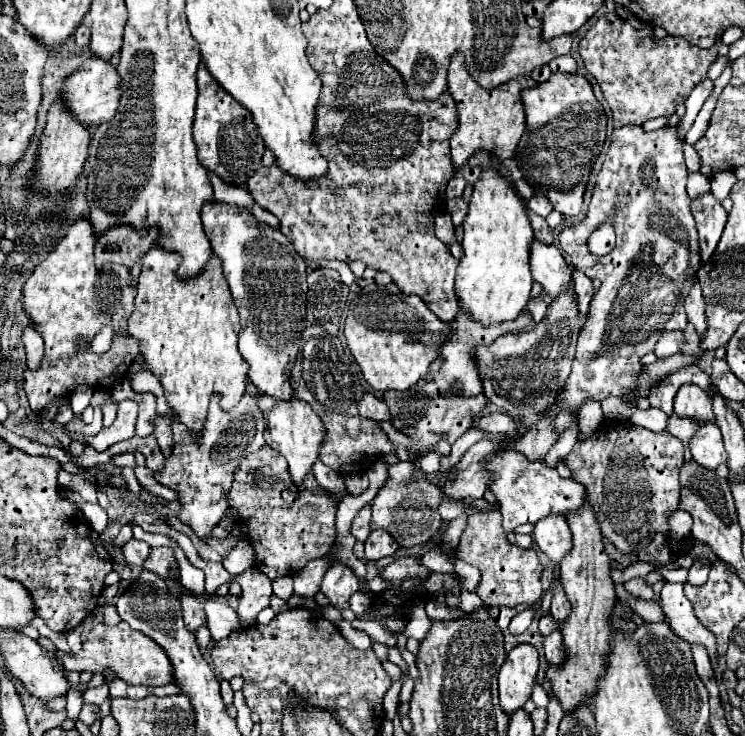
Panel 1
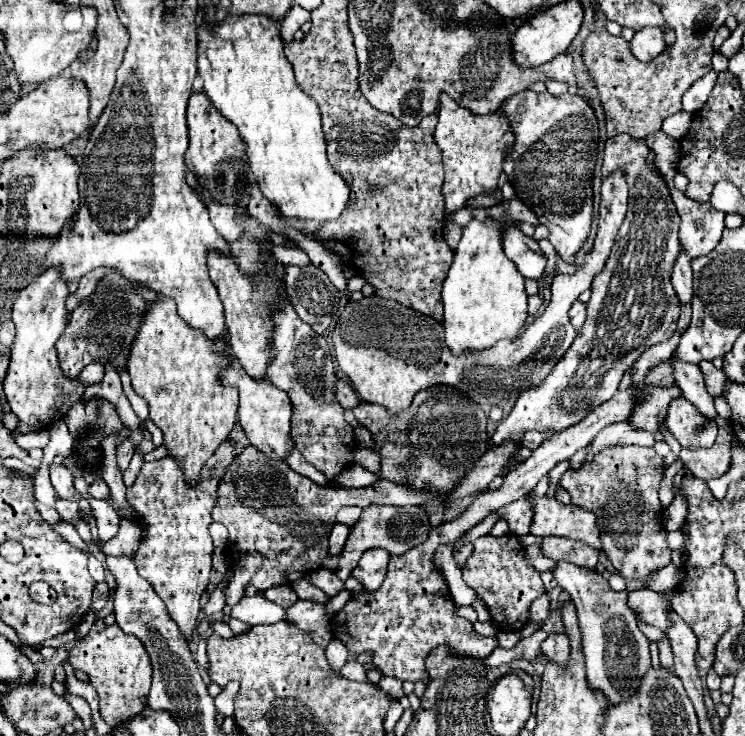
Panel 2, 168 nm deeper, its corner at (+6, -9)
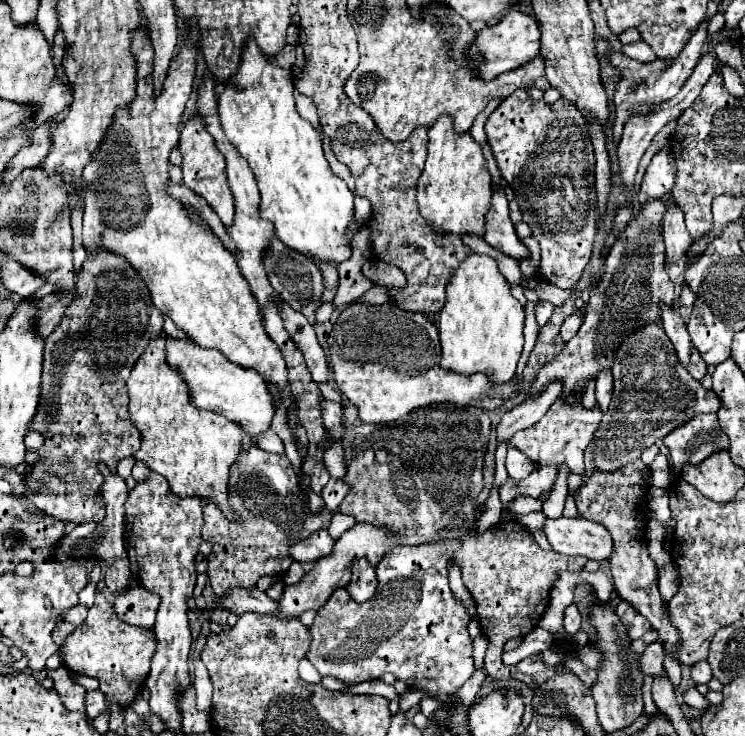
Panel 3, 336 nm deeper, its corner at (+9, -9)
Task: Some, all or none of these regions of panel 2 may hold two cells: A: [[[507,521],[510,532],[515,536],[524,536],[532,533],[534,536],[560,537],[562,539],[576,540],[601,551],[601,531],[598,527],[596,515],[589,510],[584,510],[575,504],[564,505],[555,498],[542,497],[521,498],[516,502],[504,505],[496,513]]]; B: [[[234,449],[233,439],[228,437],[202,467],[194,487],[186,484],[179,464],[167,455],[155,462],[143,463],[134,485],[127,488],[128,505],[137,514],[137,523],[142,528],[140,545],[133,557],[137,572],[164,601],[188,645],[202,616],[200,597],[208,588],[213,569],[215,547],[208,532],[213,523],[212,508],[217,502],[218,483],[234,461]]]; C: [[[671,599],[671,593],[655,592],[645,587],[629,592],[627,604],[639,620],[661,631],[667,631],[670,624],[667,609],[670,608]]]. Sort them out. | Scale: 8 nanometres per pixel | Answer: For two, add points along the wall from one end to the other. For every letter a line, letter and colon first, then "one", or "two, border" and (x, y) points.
A: two, border (529, 498), (528, 501), (532, 505), (532, 518), (529, 529), (531, 532)
B: one
C: one

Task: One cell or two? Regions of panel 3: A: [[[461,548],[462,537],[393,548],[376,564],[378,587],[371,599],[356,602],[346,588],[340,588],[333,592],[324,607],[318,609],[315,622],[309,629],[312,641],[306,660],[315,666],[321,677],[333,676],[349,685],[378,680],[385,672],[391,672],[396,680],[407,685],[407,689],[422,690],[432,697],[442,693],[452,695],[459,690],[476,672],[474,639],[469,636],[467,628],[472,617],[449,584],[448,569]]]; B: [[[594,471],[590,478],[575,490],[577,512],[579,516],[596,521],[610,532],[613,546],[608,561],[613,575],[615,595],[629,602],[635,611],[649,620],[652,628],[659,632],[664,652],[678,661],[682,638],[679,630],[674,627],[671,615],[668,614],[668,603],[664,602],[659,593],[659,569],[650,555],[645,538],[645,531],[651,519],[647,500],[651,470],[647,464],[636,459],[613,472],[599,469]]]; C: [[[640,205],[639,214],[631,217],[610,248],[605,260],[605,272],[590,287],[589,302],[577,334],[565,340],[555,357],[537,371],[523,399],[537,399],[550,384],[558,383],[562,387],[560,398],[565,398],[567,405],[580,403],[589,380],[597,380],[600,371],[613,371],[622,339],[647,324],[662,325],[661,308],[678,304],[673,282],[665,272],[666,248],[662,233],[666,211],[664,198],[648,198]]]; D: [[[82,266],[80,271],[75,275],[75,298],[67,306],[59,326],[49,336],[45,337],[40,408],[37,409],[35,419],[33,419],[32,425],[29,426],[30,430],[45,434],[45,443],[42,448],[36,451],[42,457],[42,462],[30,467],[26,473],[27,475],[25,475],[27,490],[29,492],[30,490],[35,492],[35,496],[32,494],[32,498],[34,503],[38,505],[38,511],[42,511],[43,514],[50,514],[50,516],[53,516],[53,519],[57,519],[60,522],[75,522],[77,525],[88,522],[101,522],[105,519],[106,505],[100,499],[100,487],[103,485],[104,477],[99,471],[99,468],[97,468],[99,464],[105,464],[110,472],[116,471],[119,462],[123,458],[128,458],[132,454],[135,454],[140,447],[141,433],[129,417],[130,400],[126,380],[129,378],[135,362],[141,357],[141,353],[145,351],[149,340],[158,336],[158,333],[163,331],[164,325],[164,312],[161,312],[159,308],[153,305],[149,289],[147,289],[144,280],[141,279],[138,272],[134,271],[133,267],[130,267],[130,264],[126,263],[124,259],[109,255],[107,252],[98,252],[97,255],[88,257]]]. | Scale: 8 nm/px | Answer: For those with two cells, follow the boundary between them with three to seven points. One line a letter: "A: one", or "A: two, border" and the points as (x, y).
A: one
B: one
C: one
D: one

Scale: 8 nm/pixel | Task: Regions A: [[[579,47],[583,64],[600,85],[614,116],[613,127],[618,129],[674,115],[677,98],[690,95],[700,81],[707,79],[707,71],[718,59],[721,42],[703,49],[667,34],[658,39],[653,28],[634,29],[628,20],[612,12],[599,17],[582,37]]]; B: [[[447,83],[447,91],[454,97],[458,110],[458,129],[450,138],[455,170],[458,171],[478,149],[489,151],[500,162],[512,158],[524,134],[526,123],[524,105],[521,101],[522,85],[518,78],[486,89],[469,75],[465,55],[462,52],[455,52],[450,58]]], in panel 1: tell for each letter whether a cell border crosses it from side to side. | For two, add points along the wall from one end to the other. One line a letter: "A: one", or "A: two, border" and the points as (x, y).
A: one
B: one

